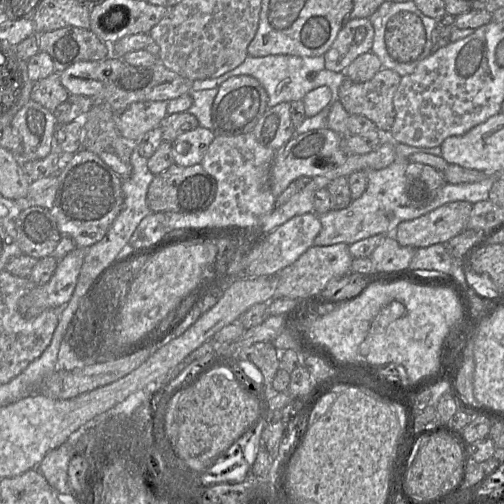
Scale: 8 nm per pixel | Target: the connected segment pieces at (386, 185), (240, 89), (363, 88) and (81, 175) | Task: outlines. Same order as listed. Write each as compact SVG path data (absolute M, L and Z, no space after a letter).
M395 143L394 145L396 159L392 164L380 170L362 170L366 172L368 185L361 197L353 200L347 208L331 209L318 215L321 230L314 240L315 246L328 246L338 243L351 245L377 234L392 234L401 222L418 218L449 202L467 201L475 204L489 199L489 191L496 176L488 176L484 180L473 183L445 184L445 182L440 182L439 187L429 194L432 183L427 183L426 177L432 176L418 172L418 176L414 174L412 179L407 179L406 168L410 163L409 157L414 153L429 153L442 157L441 147L414 147L403 143Z
M249 75L233 76L218 87L211 110L214 132L216 136L236 136L252 132L268 108L268 93L257 79Z
M383 68L366 82L355 82L346 77L338 90L338 98L349 114L367 117L389 135L395 120L394 95L401 76Z
M80 149L59 172L59 186L50 212L60 234L71 237L76 247L86 249L105 236L122 210L123 203L122 180L119 176L98 155Z

